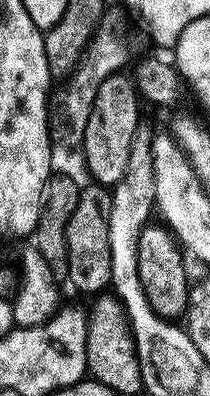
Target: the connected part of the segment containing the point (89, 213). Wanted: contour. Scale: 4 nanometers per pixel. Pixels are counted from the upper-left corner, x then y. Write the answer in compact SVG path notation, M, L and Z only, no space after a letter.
M97 184L81 187L76 212L68 220L66 229L66 274L82 294L98 296L111 285L112 256L109 250L109 214L111 191Z

